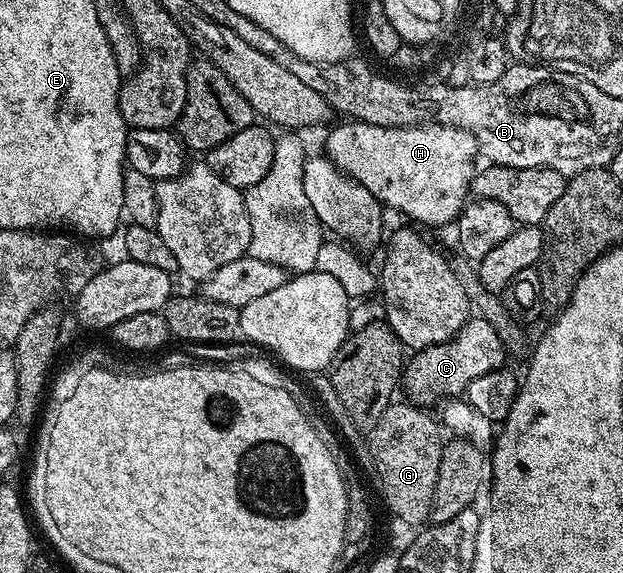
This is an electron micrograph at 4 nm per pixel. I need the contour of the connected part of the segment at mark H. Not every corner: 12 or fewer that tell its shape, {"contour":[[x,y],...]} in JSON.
{"contour":[[443,123],[329,128],[345,175],[428,227],[462,214],[480,155]]}

